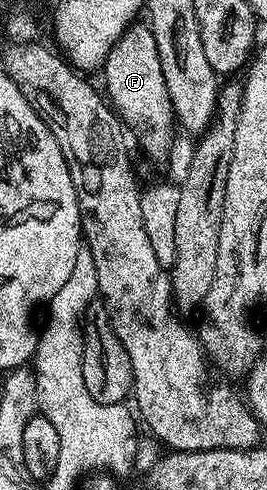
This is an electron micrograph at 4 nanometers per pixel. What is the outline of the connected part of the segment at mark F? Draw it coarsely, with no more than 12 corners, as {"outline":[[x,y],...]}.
{"outline":[[129,25],[102,89],[156,161],[174,118],[152,26]]}

